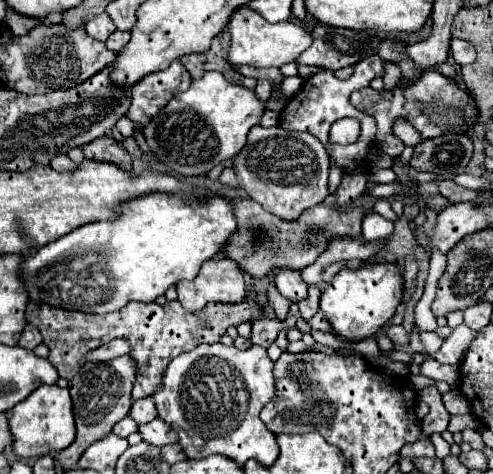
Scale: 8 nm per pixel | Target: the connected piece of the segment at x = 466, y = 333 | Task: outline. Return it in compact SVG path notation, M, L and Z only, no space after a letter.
M461 323L447 339L445 343L441 345L441 349L431 355L433 359L437 359L439 363L447 363L447 365L459 365L463 355L465 355L465 349L469 347L469 343L473 341L471 337L475 335L475 331L471 331L465 323Z

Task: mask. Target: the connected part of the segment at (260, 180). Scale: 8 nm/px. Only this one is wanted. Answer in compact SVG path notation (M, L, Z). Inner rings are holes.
M257 125L249 131L247 145L233 159L233 169L241 189L279 219L299 219L303 211L323 203L329 195L329 155L321 141L309 133L287 131L279 125L267 129Z

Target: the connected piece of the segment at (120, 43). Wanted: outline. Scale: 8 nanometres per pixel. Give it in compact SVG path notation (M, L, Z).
M115 31L115 33L111 33L109 39L105 41L105 47L117 53L117 51L121 51L121 49L129 43L129 37L131 37L129 31Z

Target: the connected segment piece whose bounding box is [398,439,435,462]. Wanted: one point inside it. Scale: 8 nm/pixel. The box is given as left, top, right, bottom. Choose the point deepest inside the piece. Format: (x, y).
(422, 448)

